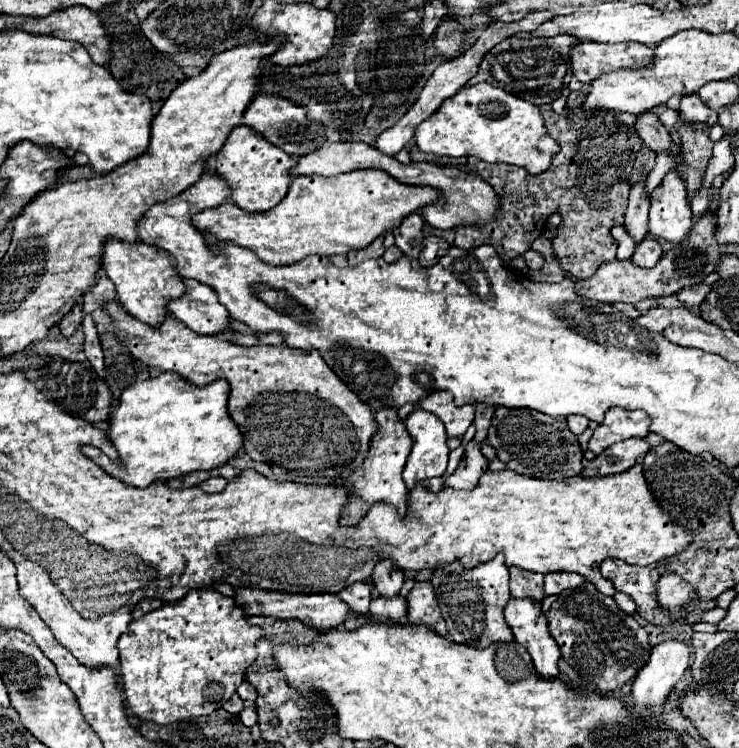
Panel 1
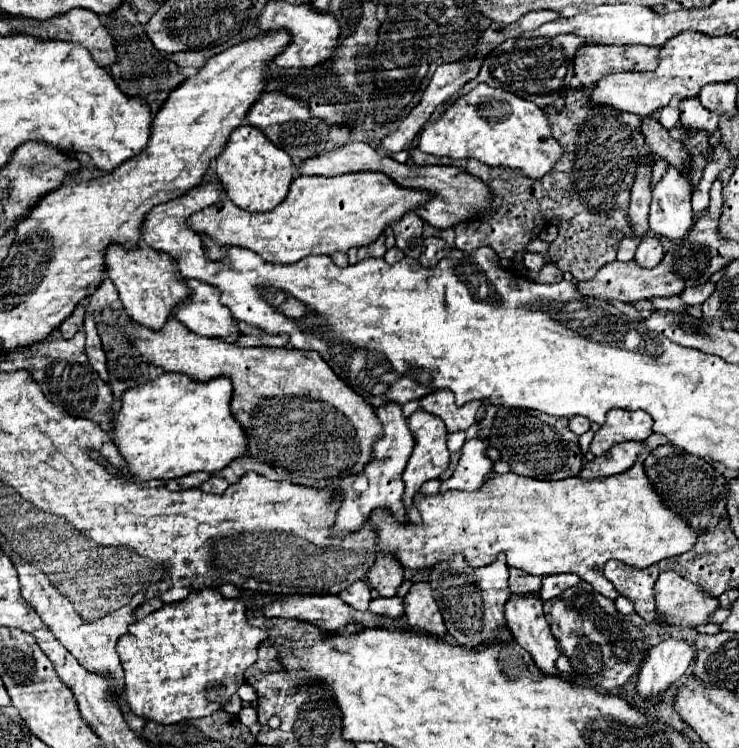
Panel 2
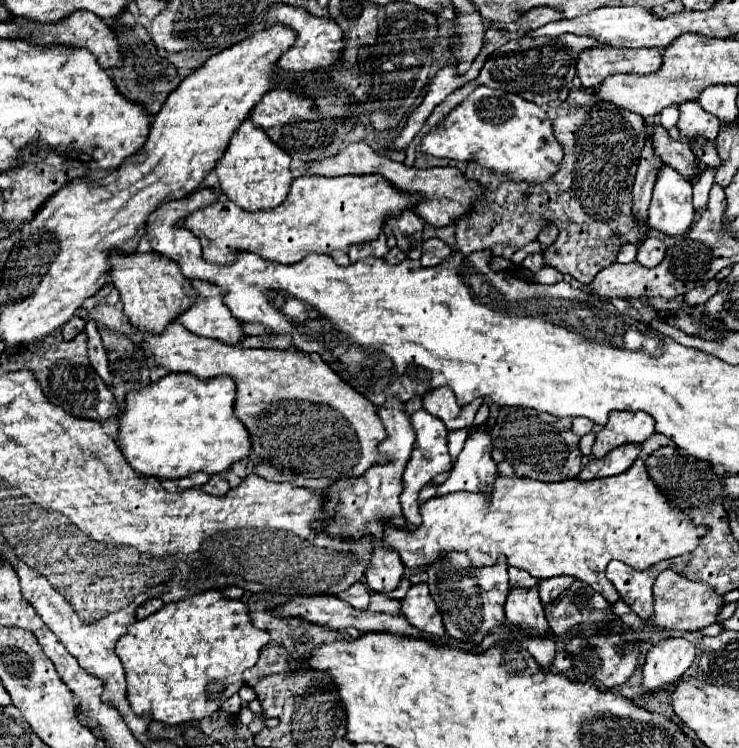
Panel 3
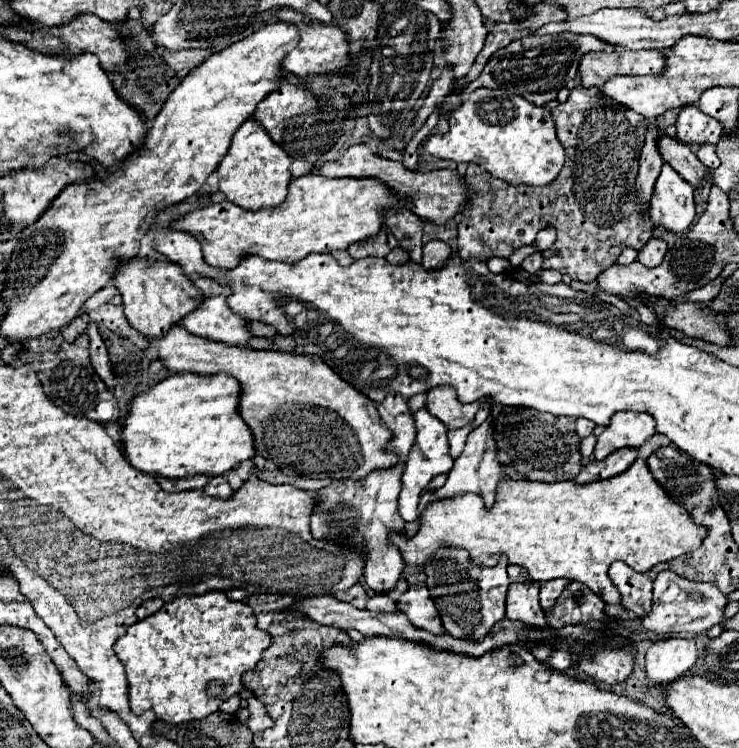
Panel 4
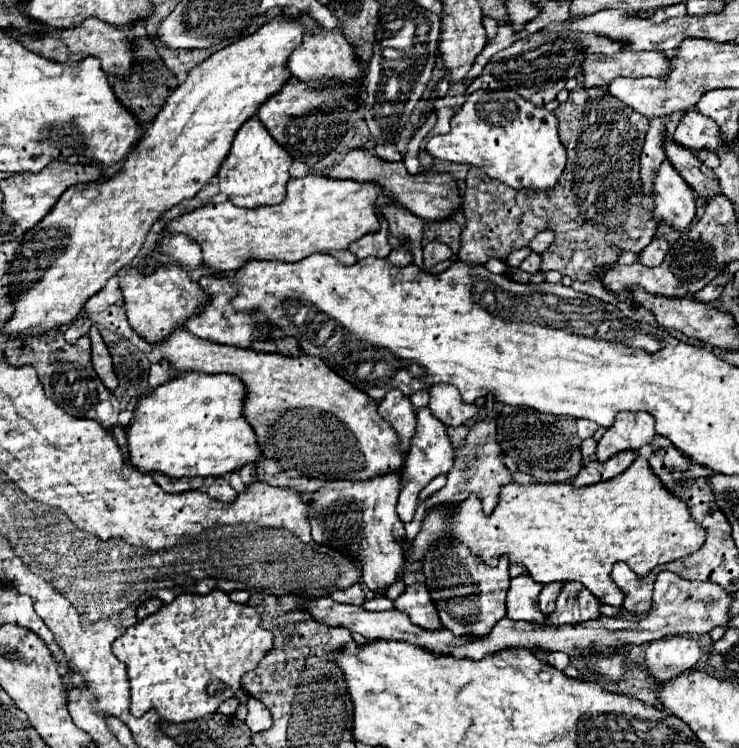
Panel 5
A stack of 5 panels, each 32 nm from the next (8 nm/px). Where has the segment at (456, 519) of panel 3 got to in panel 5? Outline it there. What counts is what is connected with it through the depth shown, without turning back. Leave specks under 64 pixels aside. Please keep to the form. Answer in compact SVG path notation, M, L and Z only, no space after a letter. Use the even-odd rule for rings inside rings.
M636 456L634 464L626 472L622 472L620 476L604 484L594 484L592 488L574 490L566 482L564 484L530 484L530 486L508 484L502 488L500 504L488 518L484 516L482 504L476 496L470 496L468 500L464 500L464 504L456 504L456 508L450 508L450 510L440 508L440 512L428 512L416 540L412 544L402 542L408 554L406 558L422 560L424 552L428 552L428 544L432 544L432 540L438 540L440 536L452 536L460 540L462 544L468 544L468 548L472 548L472 552L476 552L476 556L480 556L488 566L496 566L498 558L506 554L510 562L524 564L528 568L528 574L538 584L580 582L602 604L620 608L624 602L624 592L610 578L612 566L616 562L626 562L636 576L644 578L658 564L668 564L672 560L690 556L696 550L700 550L706 540L706 530L692 520L686 504L674 494L670 494L660 482L660 478L654 476L652 468L648 466L648 460L642 456Z

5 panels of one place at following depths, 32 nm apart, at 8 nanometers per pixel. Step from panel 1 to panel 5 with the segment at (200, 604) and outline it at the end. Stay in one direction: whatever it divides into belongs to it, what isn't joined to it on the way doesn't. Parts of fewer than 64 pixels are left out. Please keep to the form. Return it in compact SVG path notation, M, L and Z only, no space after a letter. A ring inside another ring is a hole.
M222 590L208 594L180 594L172 604L164 604L156 614L128 626L126 632L114 640L112 652L128 668L132 706L130 712L140 718L148 710L156 710L168 722L188 722L206 714L214 714L218 704L232 698L240 690L240 678L254 670L264 654L272 648L274 634L262 628L260 614L248 604L236 604Z

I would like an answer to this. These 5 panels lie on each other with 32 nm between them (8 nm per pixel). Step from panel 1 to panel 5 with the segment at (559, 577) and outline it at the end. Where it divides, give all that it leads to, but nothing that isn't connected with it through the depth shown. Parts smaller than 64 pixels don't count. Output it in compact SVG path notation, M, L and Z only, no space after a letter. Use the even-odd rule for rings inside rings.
M546 584L538 596L538 608L542 610L544 616L550 616L552 610L554 610L554 602L556 602L556 596L560 592L562 584Z

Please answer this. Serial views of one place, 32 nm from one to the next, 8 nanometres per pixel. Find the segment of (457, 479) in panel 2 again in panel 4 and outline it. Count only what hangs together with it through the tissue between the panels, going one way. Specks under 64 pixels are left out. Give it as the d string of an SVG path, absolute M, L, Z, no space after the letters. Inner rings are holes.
M488 416L480 426L476 426L466 440L466 446L462 450L462 454L454 460L454 468L448 472L448 480L442 488L438 488L432 494L430 502L436 500L444 500L444 498L454 498L454 496L464 496L464 494L478 494L484 500L484 506L492 506L494 504L494 496L496 496L496 486L500 480L508 480L508 474L504 472L504 466L498 462L496 458L496 442L494 442L494 426L492 426L492 416Z

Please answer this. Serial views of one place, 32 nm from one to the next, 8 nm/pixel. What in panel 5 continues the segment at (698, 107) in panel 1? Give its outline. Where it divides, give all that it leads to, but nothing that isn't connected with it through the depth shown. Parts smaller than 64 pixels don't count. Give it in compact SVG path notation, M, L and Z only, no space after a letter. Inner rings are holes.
M696 110L686 112L672 140L688 150L712 150L714 152L720 144L716 124L712 124L712 120L708 120L706 116L700 116L700 112Z

